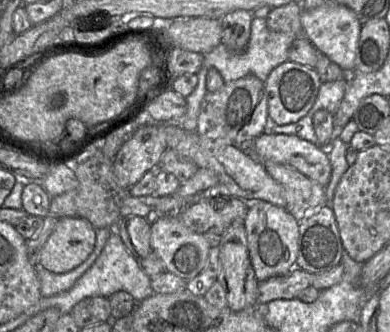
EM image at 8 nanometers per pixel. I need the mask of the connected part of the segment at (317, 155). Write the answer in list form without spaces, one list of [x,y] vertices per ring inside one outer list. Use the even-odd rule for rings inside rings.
[[[262,133],[255,138],[252,155],[260,162],[291,166],[326,187],[332,172],[327,150],[296,135]]]

